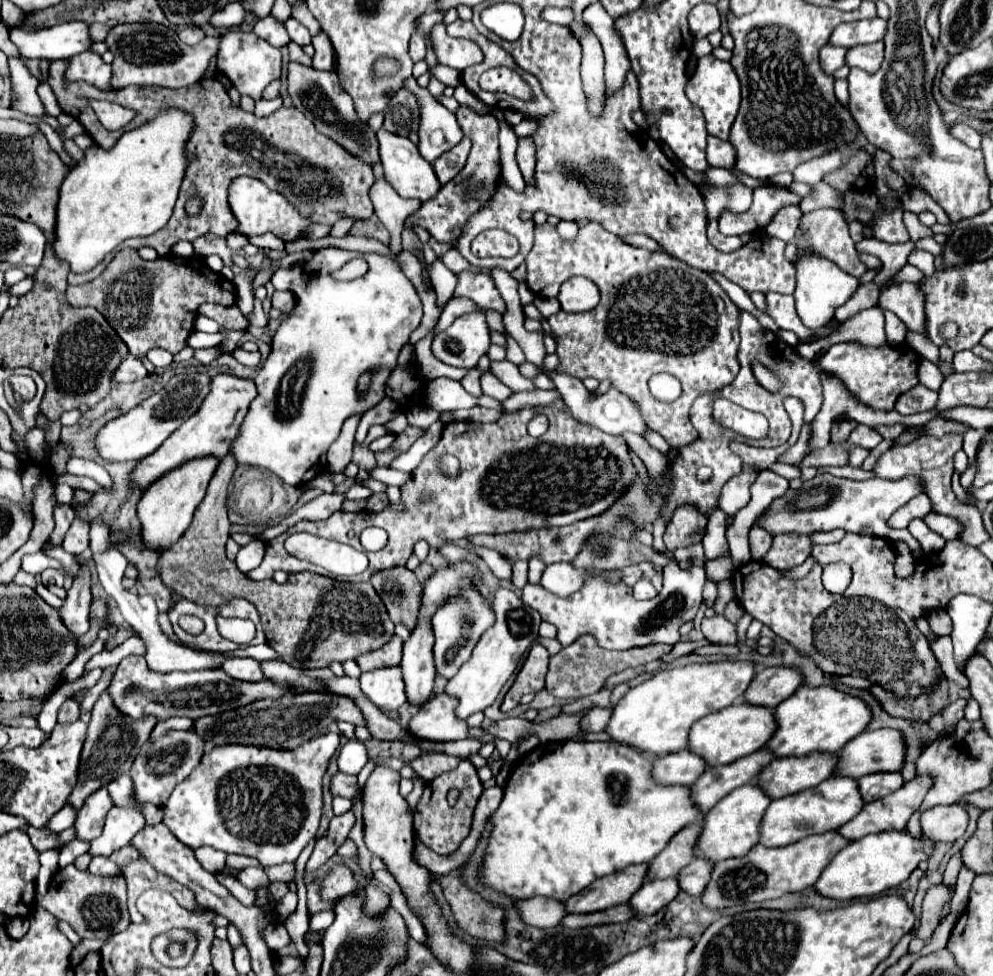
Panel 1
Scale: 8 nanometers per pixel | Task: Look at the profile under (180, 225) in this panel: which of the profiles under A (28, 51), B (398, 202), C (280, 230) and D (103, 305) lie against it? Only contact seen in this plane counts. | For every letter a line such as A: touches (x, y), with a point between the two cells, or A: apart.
A: touches (58, 59)
B: touches (369, 196)
C: touches (268, 188)
D: touches (130, 247)

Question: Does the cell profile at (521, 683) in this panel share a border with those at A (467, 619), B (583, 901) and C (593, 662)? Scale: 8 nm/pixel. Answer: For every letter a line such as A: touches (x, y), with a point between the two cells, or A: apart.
A: apart
B: apart
C: touches (547, 671)

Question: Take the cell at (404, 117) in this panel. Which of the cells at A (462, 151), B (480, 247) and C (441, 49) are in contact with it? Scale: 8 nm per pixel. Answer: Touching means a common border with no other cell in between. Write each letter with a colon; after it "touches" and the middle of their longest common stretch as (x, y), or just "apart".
A: apart
B: apart
C: apart

